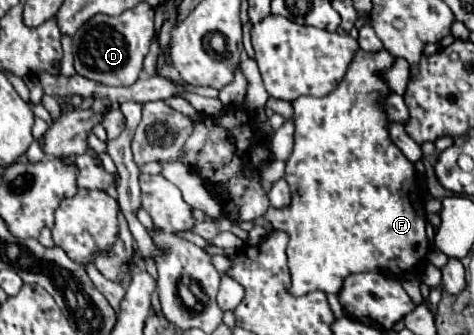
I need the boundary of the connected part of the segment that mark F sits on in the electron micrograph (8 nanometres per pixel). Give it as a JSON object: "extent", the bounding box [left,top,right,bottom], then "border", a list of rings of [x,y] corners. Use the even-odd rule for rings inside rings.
{"extent":[265,50,429,296],"border":[[[357,50],[349,72],[341,86],[323,98],[301,96],[293,102],[295,108],[295,146],[287,160],[285,180],[291,186],[291,204],[283,210],[269,208],[265,220],[289,234],[287,258],[291,270],[291,288],[295,296],[303,296],[313,290],[337,294],[343,280],[355,272],[381,272],[401,278],[413,272],[415,262],[423,262],[429,252],[425,234],[423,194],[417,182],[413,164],[393,146],[389,138],[389,118],[385,112],[385,98],[391,88],[383,74],[395,64],[395,56],[387,50],[365,52]]]}

